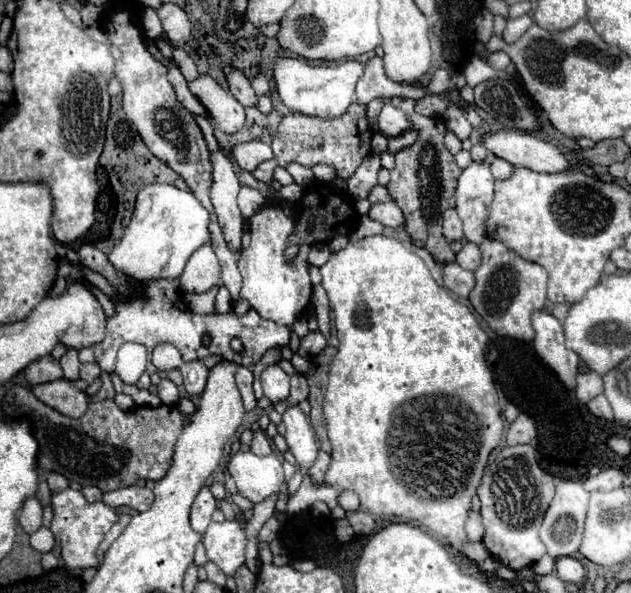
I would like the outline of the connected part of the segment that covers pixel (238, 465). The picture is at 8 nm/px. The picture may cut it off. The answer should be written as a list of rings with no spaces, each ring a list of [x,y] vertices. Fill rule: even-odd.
[[[233,454],[227,462],[227,470],[233,476],[239,494],[251,502],[263,502],[269,494],[277,492],[283,484],[283,466],[277,456]]]

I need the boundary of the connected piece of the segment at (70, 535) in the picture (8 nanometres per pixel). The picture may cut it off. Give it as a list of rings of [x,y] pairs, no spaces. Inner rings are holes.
[[[71,488],[53,494],[51,504],[53,504],[53,512],[57,512],[51,522],[51,532],[55,534],[57,540],[61,540],[61,556],[67,568],[75,570],[75,568],[99,566],[95,550],[101,538],[105,536],[105,532],[109,532],[109,528],[117,522],[115,510],[105,506],[103,502],[93,502],[93,504],[87,502],[79,490],[71,490]]]

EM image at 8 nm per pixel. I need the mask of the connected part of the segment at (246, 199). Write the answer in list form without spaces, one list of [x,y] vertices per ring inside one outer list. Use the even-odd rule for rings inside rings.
[[[243,186],[239,190],[239,210],[245,220],[249,220],[261,208],[261,204],[265,204],[265,198],[257,190],[249,186]]]

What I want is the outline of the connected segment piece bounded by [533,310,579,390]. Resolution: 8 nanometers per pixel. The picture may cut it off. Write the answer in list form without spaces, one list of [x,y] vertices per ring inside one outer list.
[[[533,312],[533,348],[537,356],[559,376],[567,388],[575,388],[575,376],[579,372],[579,356],[565,346],[563,326],[549,312]]]

